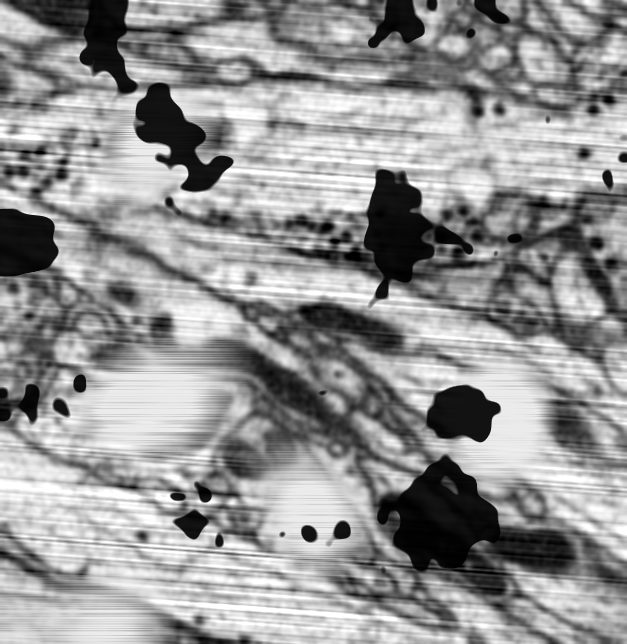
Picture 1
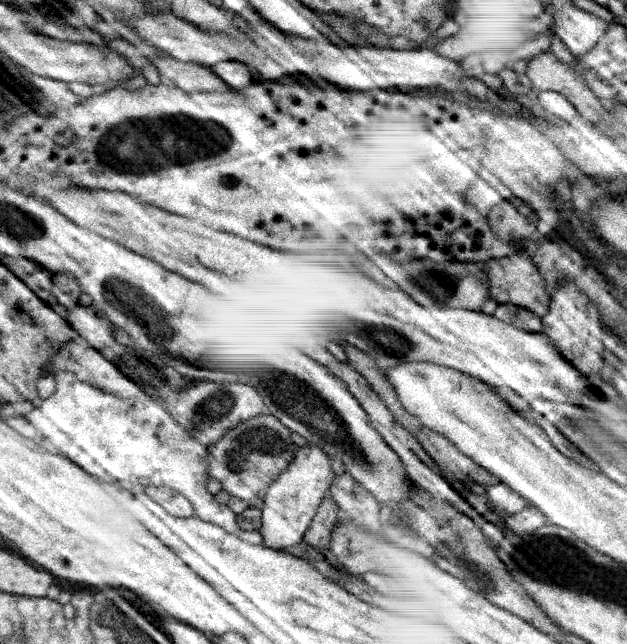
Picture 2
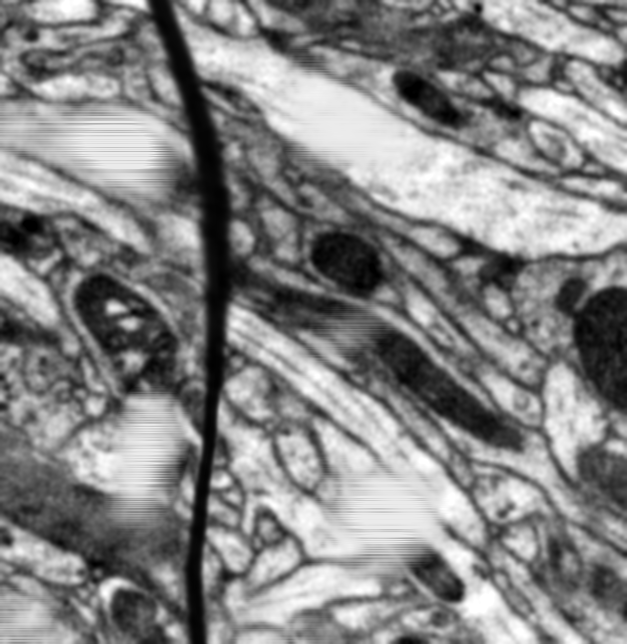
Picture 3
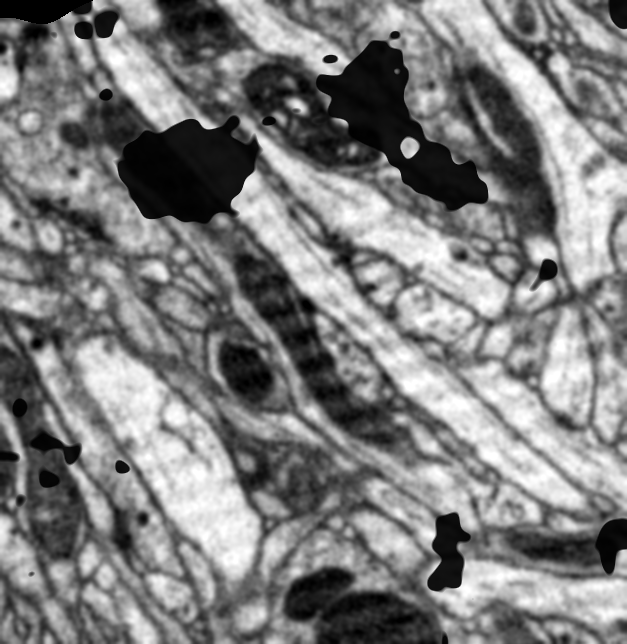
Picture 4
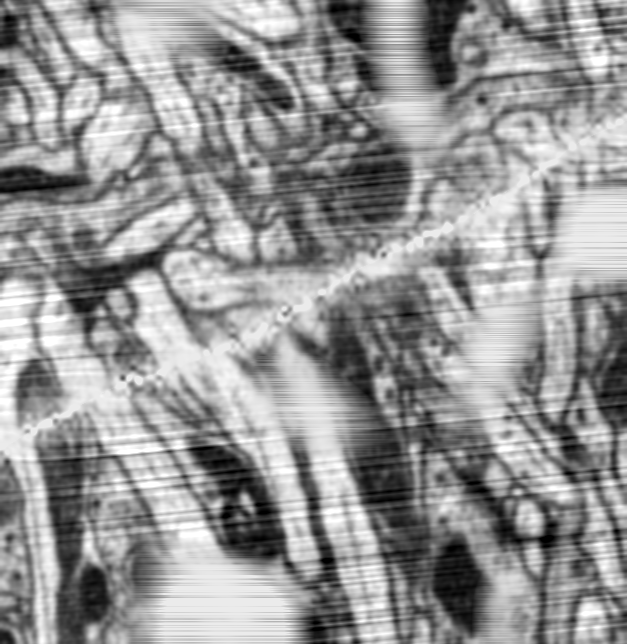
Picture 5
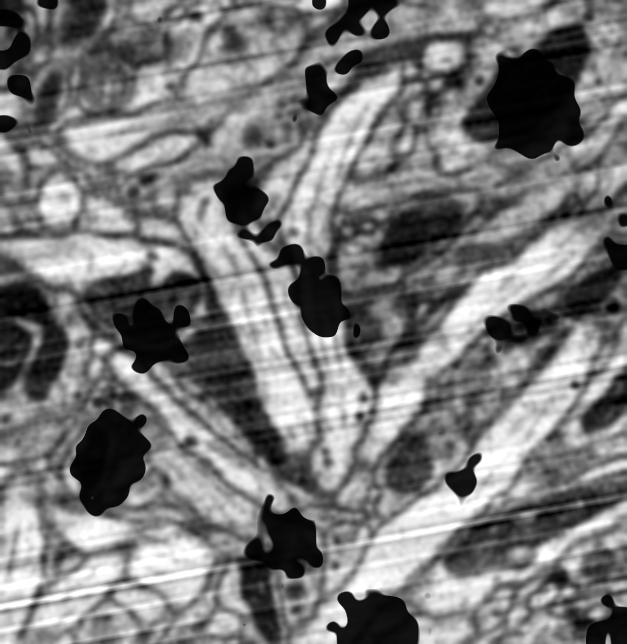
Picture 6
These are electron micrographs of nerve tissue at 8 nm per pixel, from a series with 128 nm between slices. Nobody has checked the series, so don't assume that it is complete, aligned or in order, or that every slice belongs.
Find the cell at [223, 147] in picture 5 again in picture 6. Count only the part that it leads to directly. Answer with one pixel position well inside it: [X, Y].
[138, 494]

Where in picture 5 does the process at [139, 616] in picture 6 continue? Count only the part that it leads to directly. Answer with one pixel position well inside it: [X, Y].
[79, 100]

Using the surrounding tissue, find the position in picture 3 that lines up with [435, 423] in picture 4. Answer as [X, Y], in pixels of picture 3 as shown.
[409, 434]

